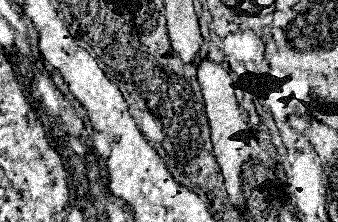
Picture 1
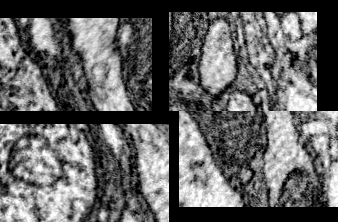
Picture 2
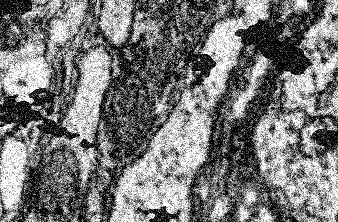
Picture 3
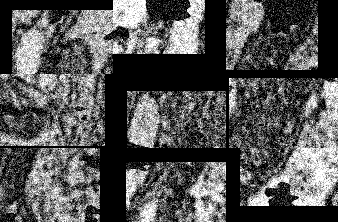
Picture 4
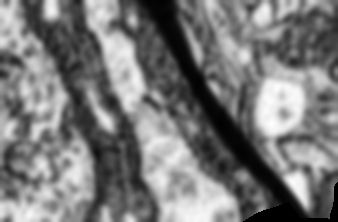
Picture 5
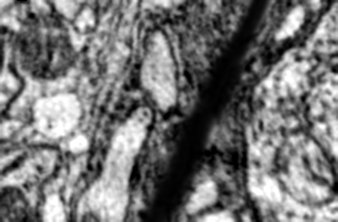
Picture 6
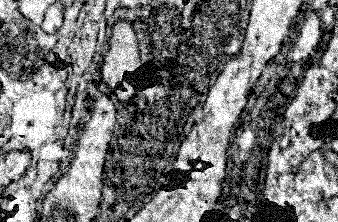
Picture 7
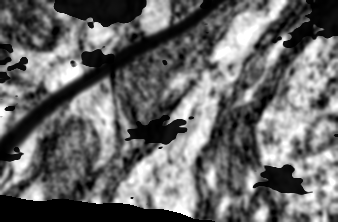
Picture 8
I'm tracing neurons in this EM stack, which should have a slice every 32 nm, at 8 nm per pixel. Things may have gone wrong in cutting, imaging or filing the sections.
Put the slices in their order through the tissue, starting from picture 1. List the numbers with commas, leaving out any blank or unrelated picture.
1, 8, 3, 5, 4, 2, 7, 6

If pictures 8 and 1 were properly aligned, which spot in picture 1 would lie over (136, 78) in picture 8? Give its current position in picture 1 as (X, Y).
(187, 130)

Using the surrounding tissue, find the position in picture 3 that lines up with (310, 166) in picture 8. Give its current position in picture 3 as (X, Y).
(311, 169)

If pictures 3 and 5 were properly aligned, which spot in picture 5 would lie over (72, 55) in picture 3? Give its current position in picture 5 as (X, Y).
(234, 80)

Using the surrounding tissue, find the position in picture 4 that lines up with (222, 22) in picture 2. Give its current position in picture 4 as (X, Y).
(143, 102)

